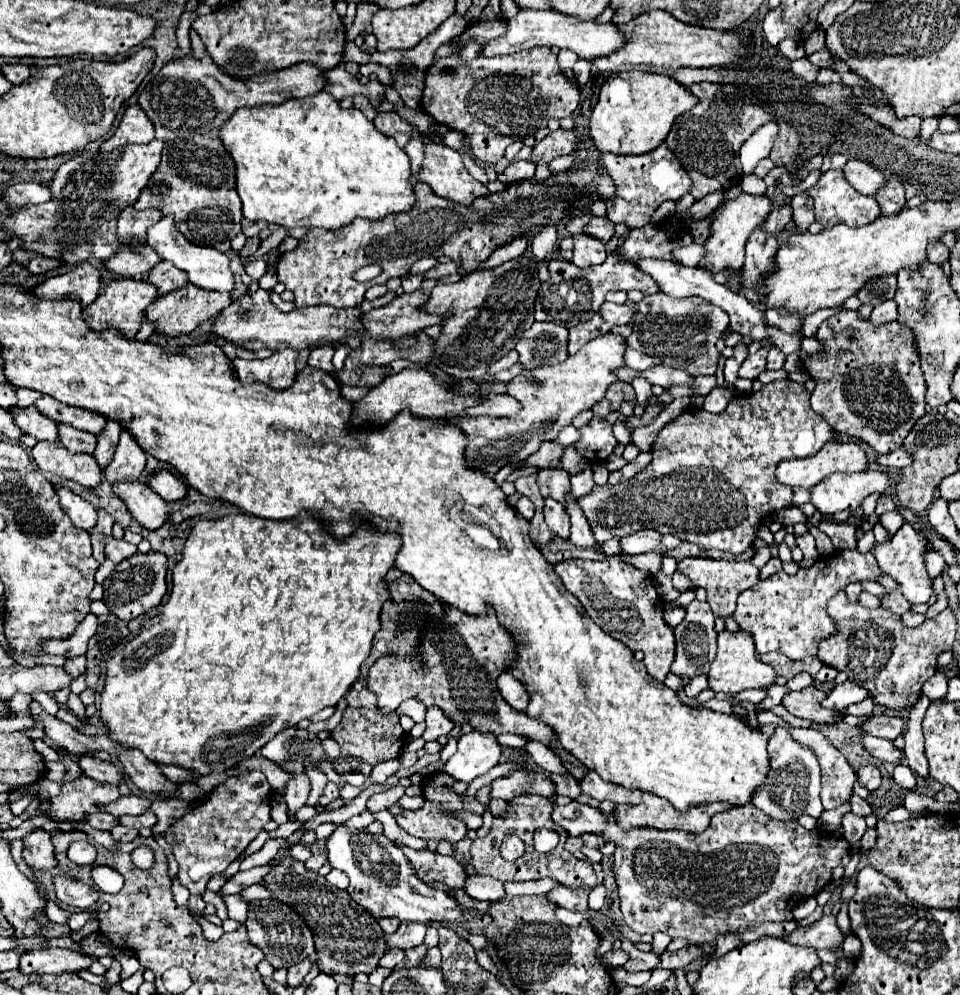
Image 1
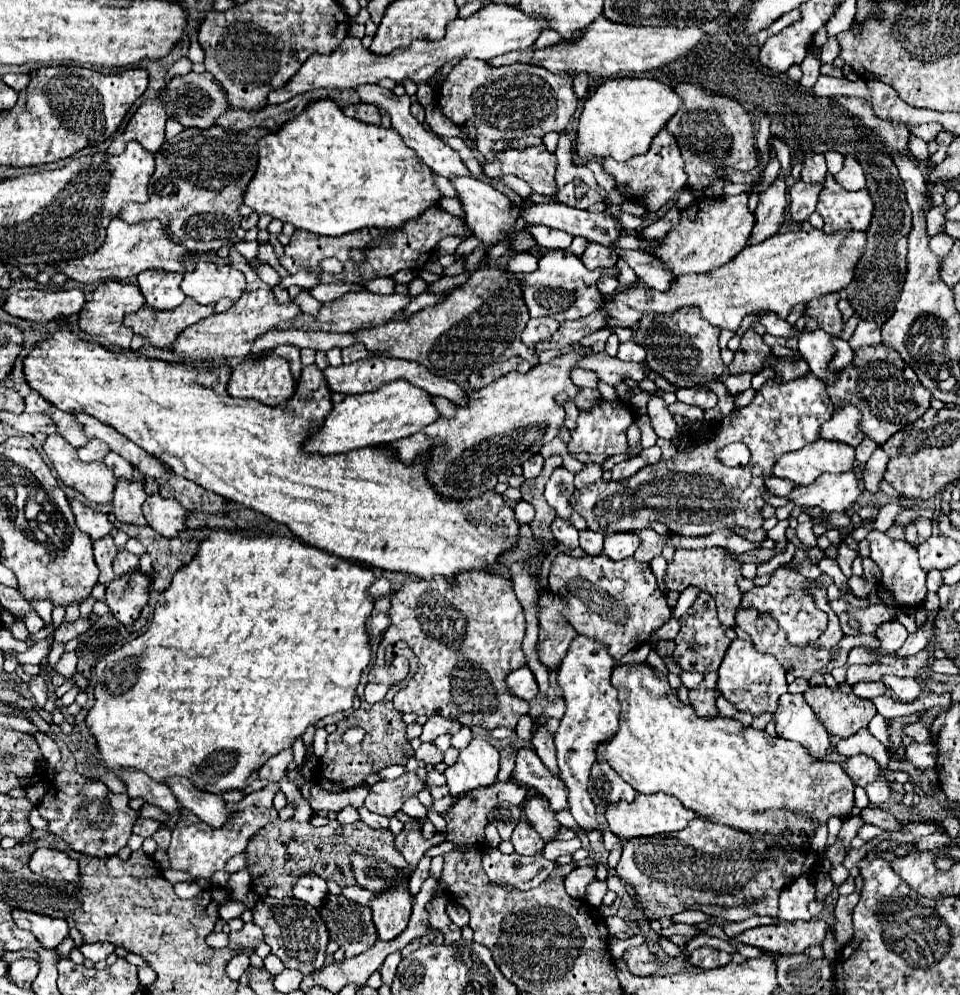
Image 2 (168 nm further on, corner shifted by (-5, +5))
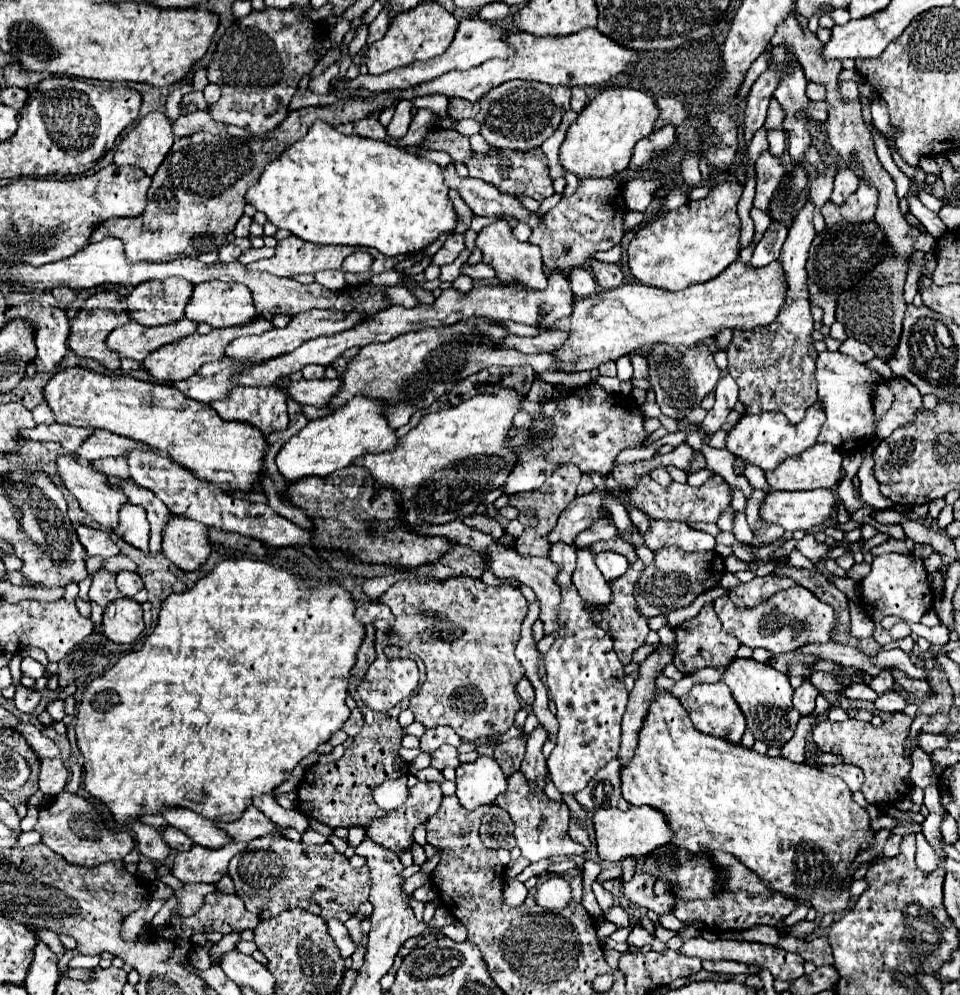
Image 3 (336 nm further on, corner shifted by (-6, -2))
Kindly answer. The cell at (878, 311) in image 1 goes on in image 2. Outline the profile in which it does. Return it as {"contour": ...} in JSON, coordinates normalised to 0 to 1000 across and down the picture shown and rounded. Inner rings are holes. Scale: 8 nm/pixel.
{"contour":[[[895,323],[889,339],[884,341],[886,351],[895,351],[895,349],[905,349],[905,347],[914,347],[918,345],[918,331],[914,325],[907,323]]]}

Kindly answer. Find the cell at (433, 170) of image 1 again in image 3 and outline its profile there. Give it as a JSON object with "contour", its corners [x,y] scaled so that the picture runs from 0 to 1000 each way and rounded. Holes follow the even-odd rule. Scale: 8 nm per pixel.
{"contour":[[[517,221],[510,227],[504,227],[498,233],[496,249],[502,251],[502,255],[504,255],[502,263],[510,265],[517,271],[519,281],[523,285],[540,281],[540,283],[548,285],[550,289],[560,289],[560,291],[569,289],[569,275],[567,275],[567,269],[565,269],[567,265],[565,265],[565,259],[563,259],[563,249],[558,249],[558,245],[538,241],[533,227],[527,221]]]}

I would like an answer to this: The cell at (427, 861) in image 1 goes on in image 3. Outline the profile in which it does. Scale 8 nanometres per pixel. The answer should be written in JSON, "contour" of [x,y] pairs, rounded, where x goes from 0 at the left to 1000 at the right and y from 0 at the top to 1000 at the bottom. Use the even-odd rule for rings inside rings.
{"contour":[[[277,838],[263,844],[254,856],[240,864],[238,878],[242,880],[246,898],[254,905],[256,913],[273,925],[310,911],[338,925],[352,923],[354,927],[360,927],[369,921],[373,911],[383,905],[388,892],[385,872],[367,872],[365,864],[348,854],[346,846],[323,850],[315,844],[306,846],[292,838]]]}

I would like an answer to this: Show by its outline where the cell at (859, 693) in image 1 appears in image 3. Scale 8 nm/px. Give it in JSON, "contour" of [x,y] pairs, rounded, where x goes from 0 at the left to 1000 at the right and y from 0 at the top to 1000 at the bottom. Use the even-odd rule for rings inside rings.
{"contour":[[[925,693],[910,704],[910,710],[917,716],[940,716],[944,712],[944,704],[935,695]]]}

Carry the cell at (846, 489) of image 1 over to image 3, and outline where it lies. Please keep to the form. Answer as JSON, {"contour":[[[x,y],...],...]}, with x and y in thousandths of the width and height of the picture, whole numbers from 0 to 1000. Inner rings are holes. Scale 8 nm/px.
{"contour":[[[867,490],[842,492],[842,494],[802,494],[792,521],[817,529],[817,533],[844,533],[850,527],[858,527],[873,513],[873,498]]]}

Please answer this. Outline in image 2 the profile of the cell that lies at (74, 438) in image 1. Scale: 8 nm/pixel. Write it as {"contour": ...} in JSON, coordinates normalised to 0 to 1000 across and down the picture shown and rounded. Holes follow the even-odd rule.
{"contour":[[[95,441],[89,449],[82,451],[82,461],[89,463],[89,465],[95,465],[95,463],[107,463],[107,459],[114,455],[114,447],[103,443],[103,441]]]}

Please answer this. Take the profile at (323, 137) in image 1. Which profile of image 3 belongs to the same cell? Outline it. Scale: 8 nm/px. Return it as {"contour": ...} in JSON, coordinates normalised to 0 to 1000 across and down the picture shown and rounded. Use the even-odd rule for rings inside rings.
{"contour":[[[329,121],[315,141],[300,147],[275,169],[271,181],[256,193],[256,205],[275,213],[288,229],[298,229],[319,243],[385,247],[400,257],[438,253],[460,233],[475,227],[475,213],[467,199],[467,189],[463,189],[460,169],[456,165],[400,141],[358,137],[338,121]]]}

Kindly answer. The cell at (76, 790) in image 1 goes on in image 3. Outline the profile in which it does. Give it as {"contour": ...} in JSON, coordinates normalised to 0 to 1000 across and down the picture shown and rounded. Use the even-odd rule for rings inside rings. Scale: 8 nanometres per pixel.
{"contour":[[[63,796],[48,812],[42,812],[35,834],[44,838],[44,848],[67,860],[71,868],[90,872],[98,872],[117,864],[129,864],[129,860],[140,852],[140,842],[135,836],[117,834],[104,820],[102,808],[75,796]]]}

